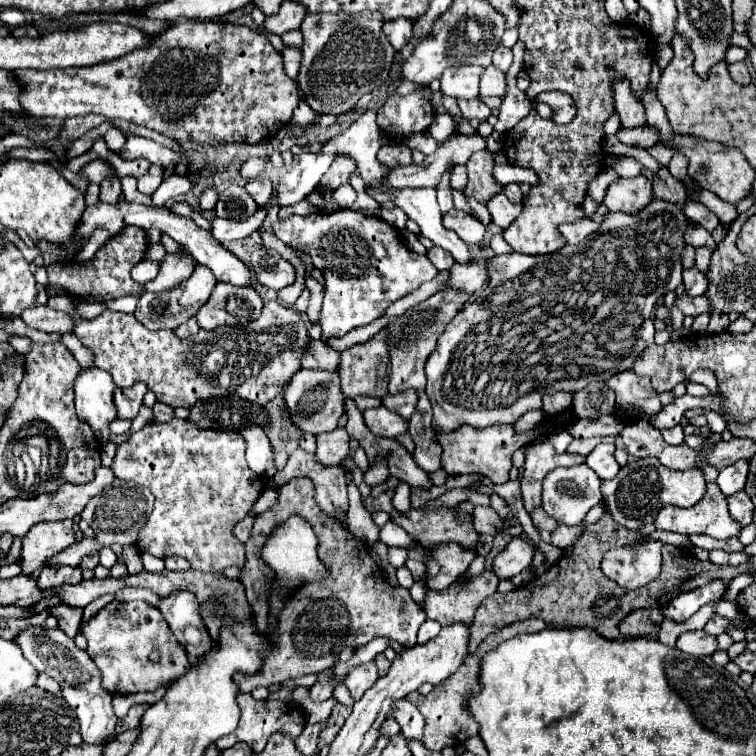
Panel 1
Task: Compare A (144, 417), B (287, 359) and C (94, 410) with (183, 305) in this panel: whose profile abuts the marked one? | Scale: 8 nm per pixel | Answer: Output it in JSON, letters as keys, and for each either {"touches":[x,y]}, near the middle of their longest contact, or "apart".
{"A":"apart","B":{"touches":[148,328]},"C":"apart"}

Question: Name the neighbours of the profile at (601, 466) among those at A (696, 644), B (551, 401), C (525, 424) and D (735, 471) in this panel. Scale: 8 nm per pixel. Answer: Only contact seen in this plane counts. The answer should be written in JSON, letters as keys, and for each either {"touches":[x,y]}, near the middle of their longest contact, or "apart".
{"A":"apart","B":"apart","C":"apart","D":"apart"}

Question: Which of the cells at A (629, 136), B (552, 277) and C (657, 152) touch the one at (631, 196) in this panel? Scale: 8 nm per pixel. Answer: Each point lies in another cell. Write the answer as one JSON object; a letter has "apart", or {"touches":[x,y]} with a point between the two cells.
{"A":"apart","B":{"touches":[630,213]},"C":"apart"}

